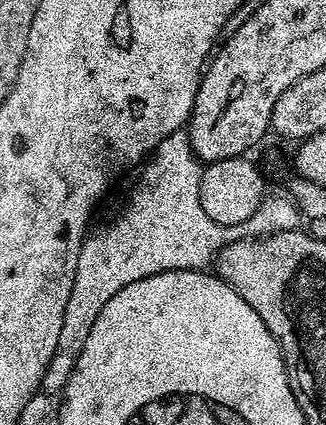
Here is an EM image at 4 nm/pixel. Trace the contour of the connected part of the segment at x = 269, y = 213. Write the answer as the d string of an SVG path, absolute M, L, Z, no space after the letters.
M186 130L167 135L167 139L163 139L163 143L159 143L159 147L153 150L147 164L141 171L141 182L138 183L137 190L130 195L125 210L106 229L101 229L98 233L90 232L81 245L79 263L75 267L75 283L71 283L71 299L67 299L67 307L63 311L63 331L59 331L59 343L55 347L55 355L51 355L51 363L47 363L47 371L43 371L43 379L41 380L41 389L50 395L64 393L67 379L83 351L83 343L87 343L87 335L91 331L99 311L103 311L103 307L107 303L107 299L111 299L111 295L123 291L123 287L127 287L131 283L139 283L139 279L147 279L151 275L163 271L204 270L208 266L205 264L208 261L210 264L225 244L238 240L242 234L246 238L252 239L298 228L299 210L296 204L285 195L282 197L266 196L257 206L255 215L251 215L251 219L247 219L240 226L226 227L215 223L203 207L201 183L204 168L194 154L193 145L190 143Z

